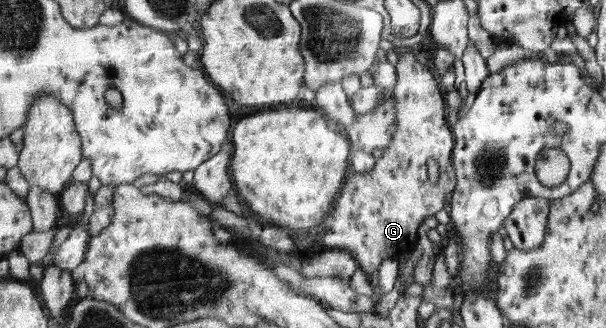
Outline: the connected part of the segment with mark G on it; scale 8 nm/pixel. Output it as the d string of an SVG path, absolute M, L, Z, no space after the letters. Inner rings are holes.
M421 48L418 49L418 52L415 51L406 51L402 57L399 58L399 63L397 64L397 74L398 74L398 83L394 89L394 97L396 97L396 107L397 107L397 122L398 122L398 131L394 134L393 139L390 142L390 145L383 150L381 157L378 159L376 165L372 169L372 172L364 172L364 174L354 173L354 175L349 177L349 181L346 182L346 185L343 185L341 194L335 201L335 209L331 211L329 226L326 228L325 235L322 239L322 247L326 251L328 250L340 250L345 252L350 252L354 259L357 259L360 267L367 273L370 274L372 271L380 269L382 262L385 262L386 259L397 260L400 257L409 255L414 249L416 249L416 243L418 243L418 229L422 227L422 223L426 221L427 217L432 217L436 215L438 211L442 211L446 207L447 201L452 201L453 191L457 186L457 175L453 167L453 149L457 145L455 140L455 135L451 125L448 125L446 121L446 112L447 104L445 100L444 92L441 90L441 84L438 81L437 75L434 75L434 71L430 71L430 64L422 59L421 57ZM428 159L435 160L438 164L438 181L436 184L430 183L430 177L428 177Z

